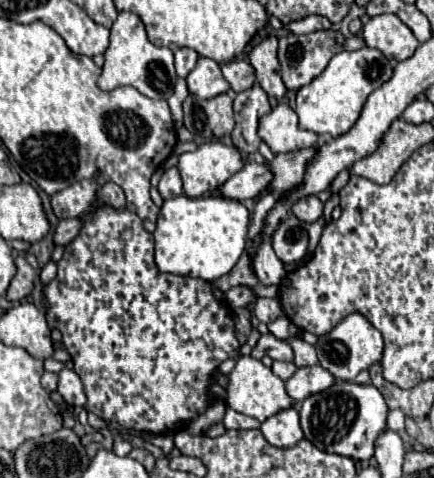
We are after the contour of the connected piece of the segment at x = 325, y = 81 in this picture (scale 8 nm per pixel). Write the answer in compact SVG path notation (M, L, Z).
M362 47L358 51L342 51L332 57L328 67L306 87L302 87L296 95L296 115L300 119L300 127L306 131L314 131L322 137L340 137L350 131L350 127L358 121L360 111L372 91L382 87L392 77L390 61L378 51L370 47Z

